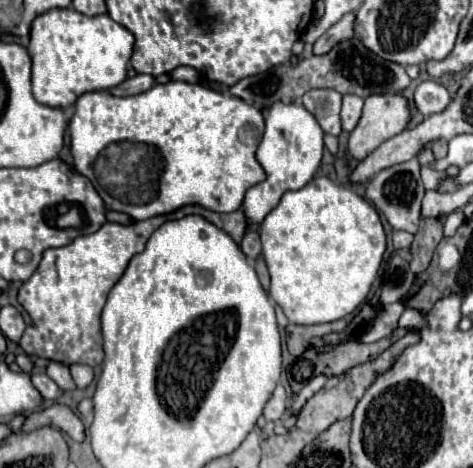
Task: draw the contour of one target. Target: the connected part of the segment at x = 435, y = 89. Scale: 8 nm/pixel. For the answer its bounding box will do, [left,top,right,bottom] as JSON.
[414,81,450,117]

